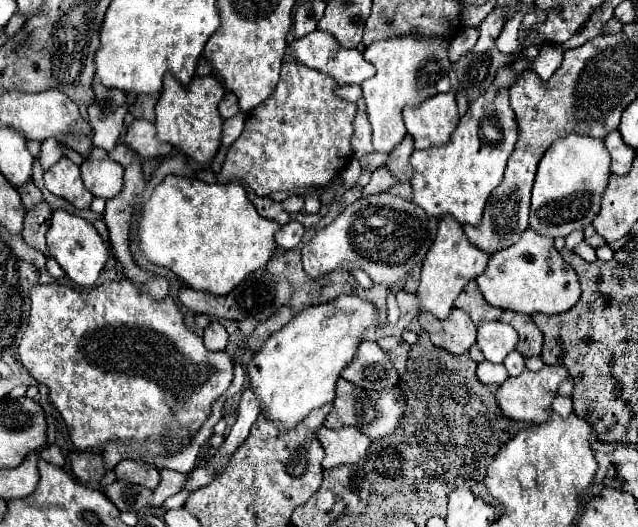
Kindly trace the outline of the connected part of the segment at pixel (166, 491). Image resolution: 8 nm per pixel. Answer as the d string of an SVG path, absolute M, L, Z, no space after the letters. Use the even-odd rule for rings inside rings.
M161 469L159 471L161 475L161 481L153 493L153 499L151 499L151 507L161 507L163 501L175 493L181 491L183 483L185 483L185 475L179 473L179 471L171 471L171 469Z

